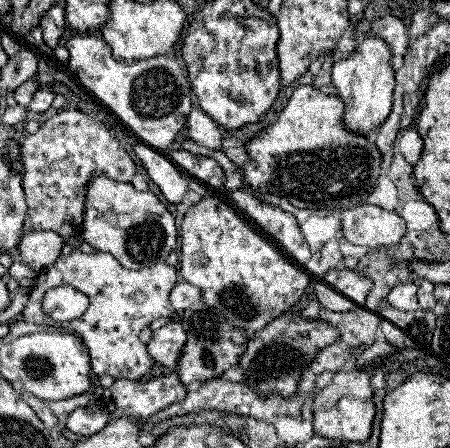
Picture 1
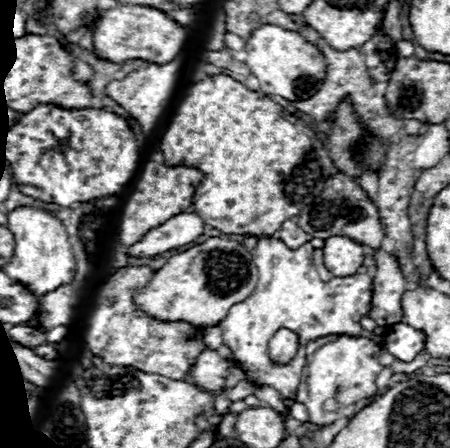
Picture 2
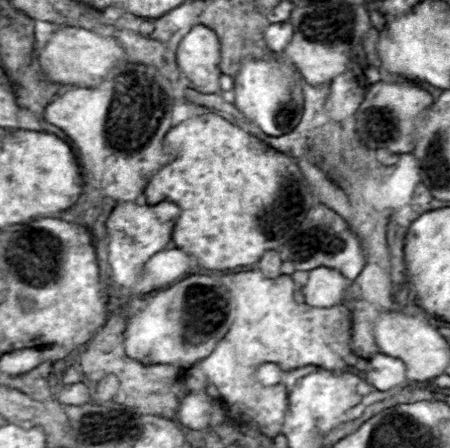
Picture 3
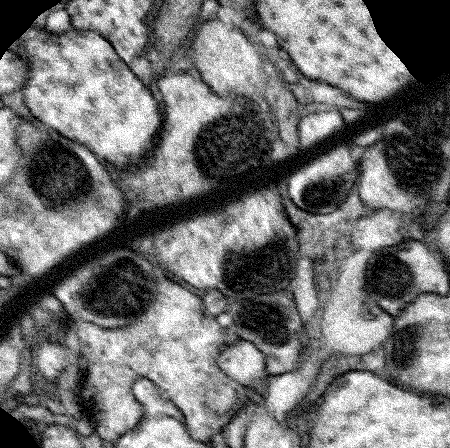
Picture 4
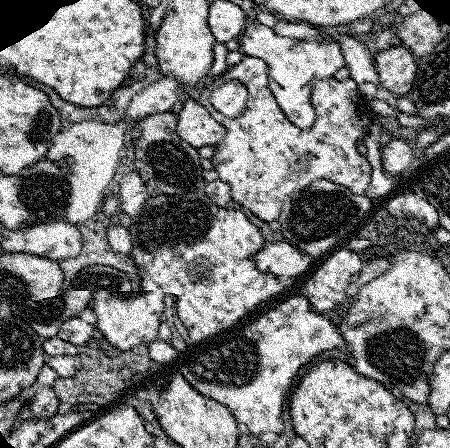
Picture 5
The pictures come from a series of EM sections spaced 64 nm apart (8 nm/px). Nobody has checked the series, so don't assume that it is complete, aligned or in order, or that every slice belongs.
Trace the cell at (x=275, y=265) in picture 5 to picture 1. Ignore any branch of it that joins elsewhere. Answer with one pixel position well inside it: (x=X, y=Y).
(x=161, y=171)

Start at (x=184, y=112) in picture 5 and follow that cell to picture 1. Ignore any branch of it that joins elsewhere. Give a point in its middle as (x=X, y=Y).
(x=165, y=346)

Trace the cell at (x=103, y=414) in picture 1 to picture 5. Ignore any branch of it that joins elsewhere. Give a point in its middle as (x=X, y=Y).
(x=226, y=19)

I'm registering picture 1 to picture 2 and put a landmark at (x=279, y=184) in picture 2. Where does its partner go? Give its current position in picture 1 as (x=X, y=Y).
(x=234, y=281)

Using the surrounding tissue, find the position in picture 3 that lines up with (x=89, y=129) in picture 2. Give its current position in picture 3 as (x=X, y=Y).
(x=31, y=154)

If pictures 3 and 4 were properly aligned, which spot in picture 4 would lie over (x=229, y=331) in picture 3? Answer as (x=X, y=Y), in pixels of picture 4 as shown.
(x=135, y=325)

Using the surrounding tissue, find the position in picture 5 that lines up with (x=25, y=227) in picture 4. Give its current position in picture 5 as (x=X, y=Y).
(x=437, y=310)

